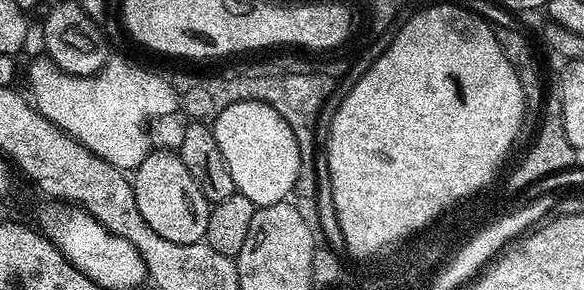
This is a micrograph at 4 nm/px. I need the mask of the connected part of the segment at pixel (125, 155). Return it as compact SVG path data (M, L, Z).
M36 19L27 27L21 50L24 56L41 56L29 65L29 89L33 92L31 101L34 108L80 145L117 169L132 171L139 167L139 163L143 163L143 159L151 152L149 134L145 128L150 122L143 117L145 113L135 111L136 62L114 56L106 62L100 73L83 77L71 75L45 55L45 24Z

